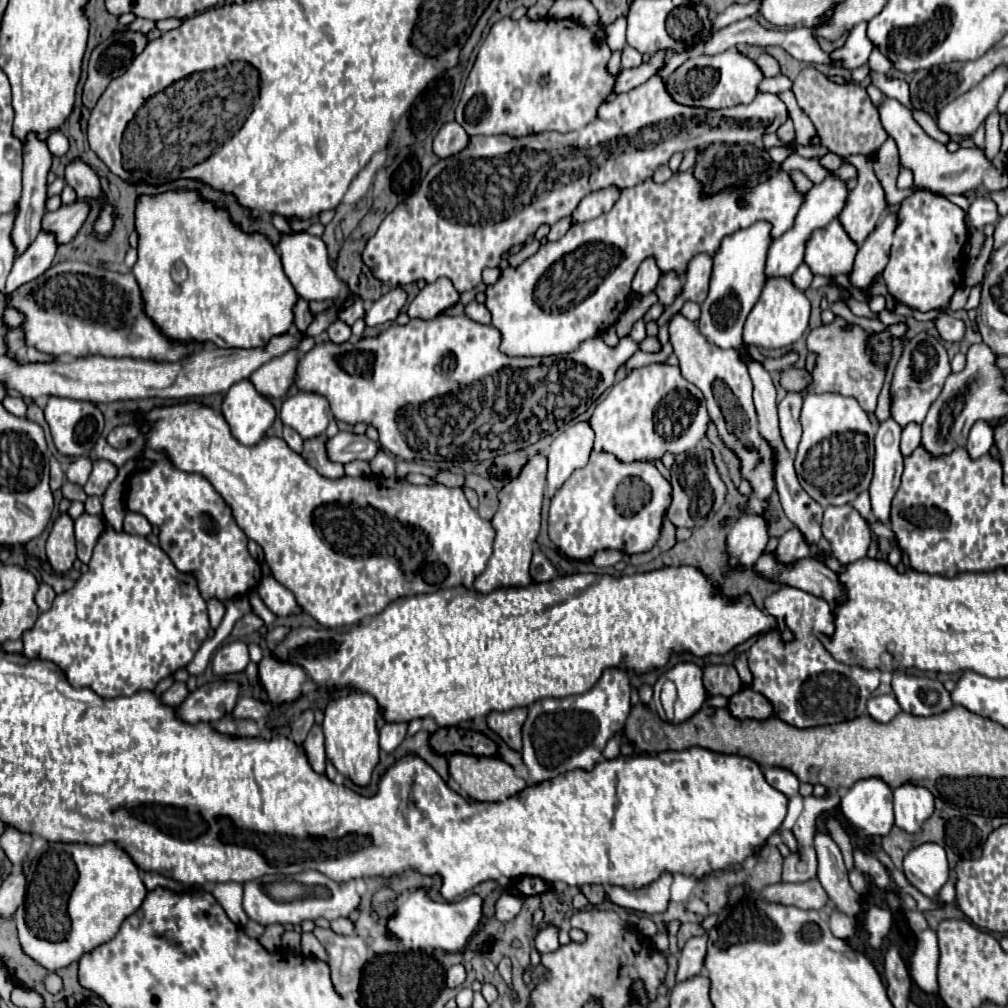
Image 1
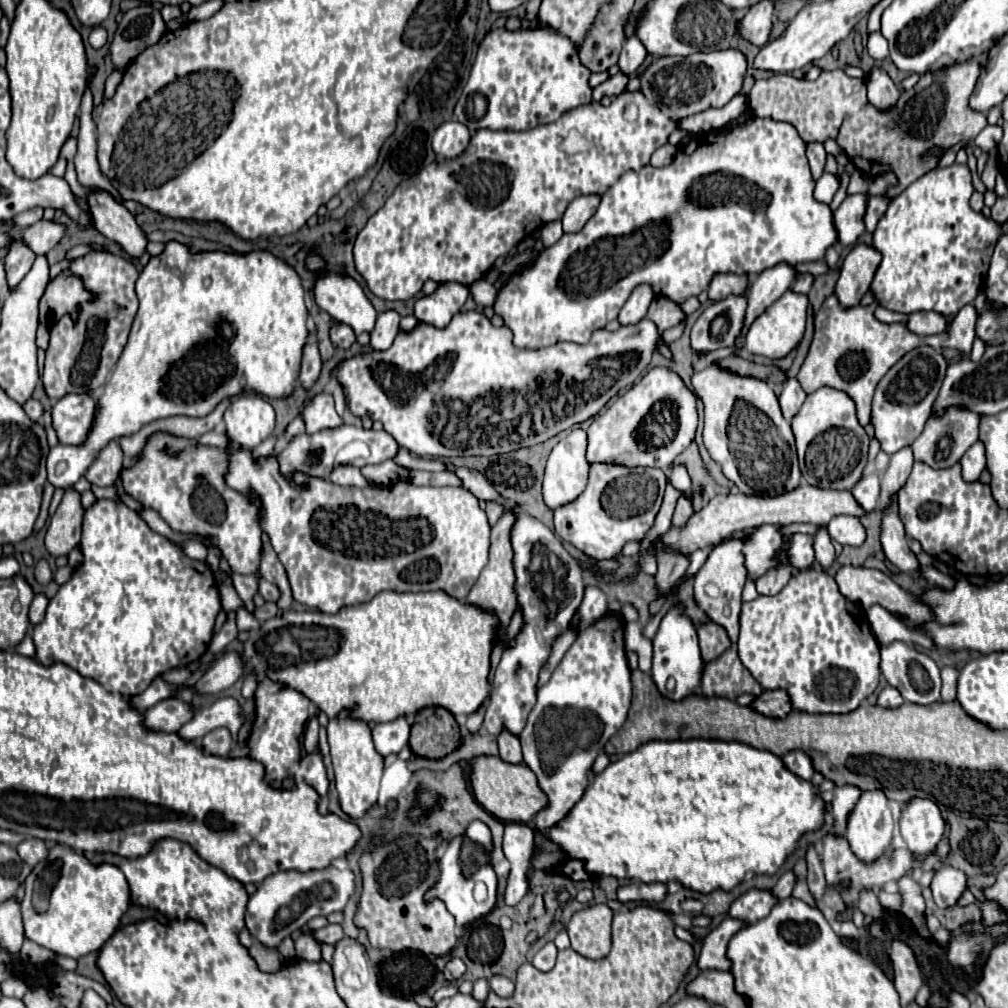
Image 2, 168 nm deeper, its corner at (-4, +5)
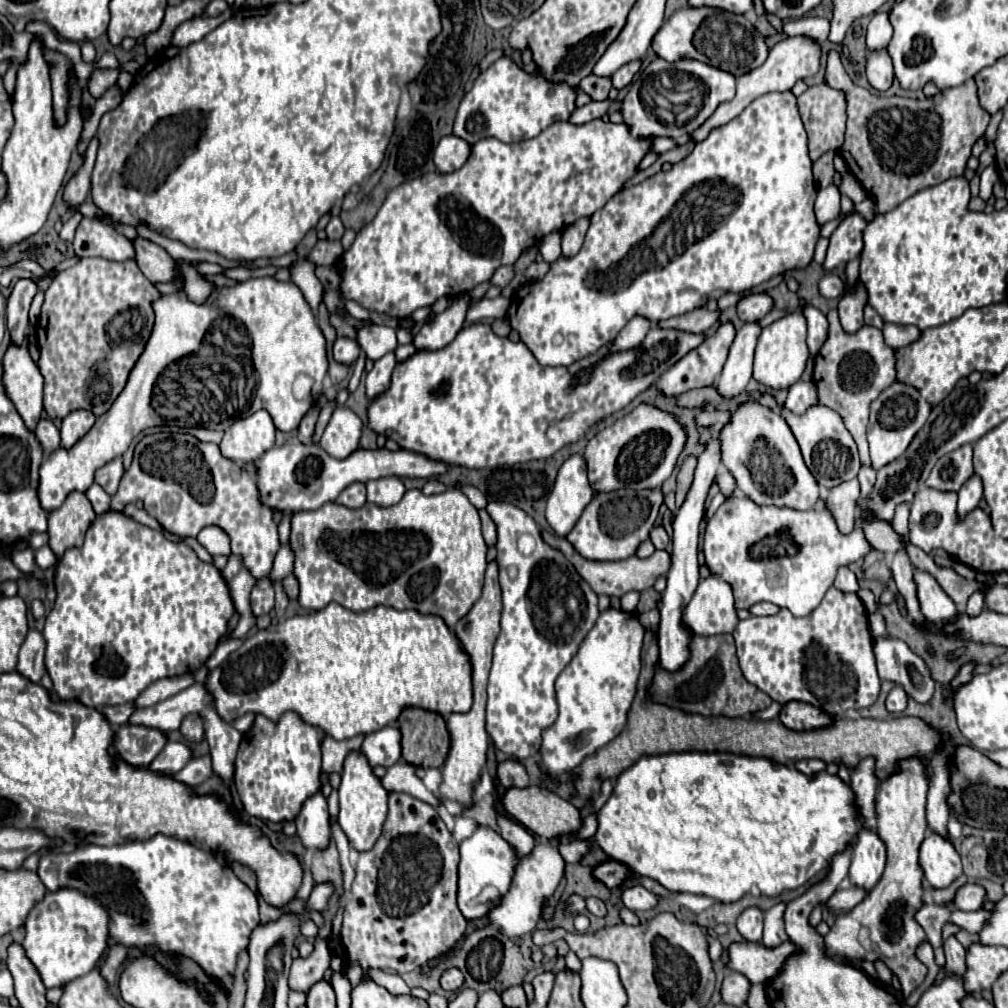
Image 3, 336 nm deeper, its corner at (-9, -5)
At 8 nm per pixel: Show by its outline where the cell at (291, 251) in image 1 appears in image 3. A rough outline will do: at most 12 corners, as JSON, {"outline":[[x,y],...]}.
{"outline":[[357,328],[357,344],[371,360],[397,348],[395,330]]}

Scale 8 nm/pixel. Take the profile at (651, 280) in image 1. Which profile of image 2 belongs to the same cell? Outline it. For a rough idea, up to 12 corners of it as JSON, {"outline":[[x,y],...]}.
{"outline":[[638,286],[620,310],[622,326],[638,324],[654,298],[650,286]]}

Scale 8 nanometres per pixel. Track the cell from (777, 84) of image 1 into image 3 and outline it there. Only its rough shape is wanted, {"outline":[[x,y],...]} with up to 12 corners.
{"outline":[[661,136],[653,142],[651,152],[663,154],[675,148],[675,140]]}

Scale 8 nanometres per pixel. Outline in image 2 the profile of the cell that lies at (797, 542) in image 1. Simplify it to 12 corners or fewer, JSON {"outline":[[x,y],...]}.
{"outline":[[770,570],[758,578],[756,590],[774,596],[786,586],[792,570]]}

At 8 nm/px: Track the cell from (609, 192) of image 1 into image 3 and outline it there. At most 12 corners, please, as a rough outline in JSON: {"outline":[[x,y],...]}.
{"outline":[[579,218],[563,230],[563,256],[581,250],[589,218]]}

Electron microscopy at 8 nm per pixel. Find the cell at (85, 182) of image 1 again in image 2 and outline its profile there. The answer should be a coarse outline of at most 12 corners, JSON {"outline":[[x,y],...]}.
{"outline":[[108,192],[90,194],[94,228],[132,258],[146,254],[148,236]]}

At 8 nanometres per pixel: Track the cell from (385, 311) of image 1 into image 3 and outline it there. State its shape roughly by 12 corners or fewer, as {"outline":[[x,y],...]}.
{"outline":[[395,352],[379,358],[367,374],[367,398],[389,388]]}

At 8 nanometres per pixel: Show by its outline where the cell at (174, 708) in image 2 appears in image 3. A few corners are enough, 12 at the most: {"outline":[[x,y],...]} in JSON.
{"outline":[[123,724],[111,754],[147,766],[167,744],[155,728]]}

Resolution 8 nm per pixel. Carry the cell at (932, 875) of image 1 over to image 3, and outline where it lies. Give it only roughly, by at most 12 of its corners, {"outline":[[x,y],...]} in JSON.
{"outline":[[967,882],[955,894],[957,910],[973,912],[985,898],[983,886]]}

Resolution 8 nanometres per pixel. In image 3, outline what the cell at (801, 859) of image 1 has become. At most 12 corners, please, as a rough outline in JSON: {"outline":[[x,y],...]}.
{"outline":[[779,902],[765,912],[761,942],[769,948],[787,940],[783,928],[787,904]]}

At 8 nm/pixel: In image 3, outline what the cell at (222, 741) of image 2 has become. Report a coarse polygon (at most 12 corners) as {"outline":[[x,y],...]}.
{"outline":[[211,756],[189,760],[173,778],[189,786],[205,782],[211,770]]}

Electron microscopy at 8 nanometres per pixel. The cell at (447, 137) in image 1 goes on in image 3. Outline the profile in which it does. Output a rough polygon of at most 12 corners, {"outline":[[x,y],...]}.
{"outline":[[443,136],[435,150],[441,172],[459,170],[471,146],[459,136]]}

